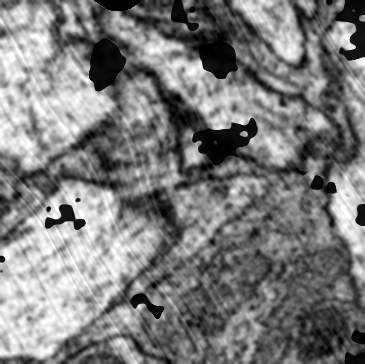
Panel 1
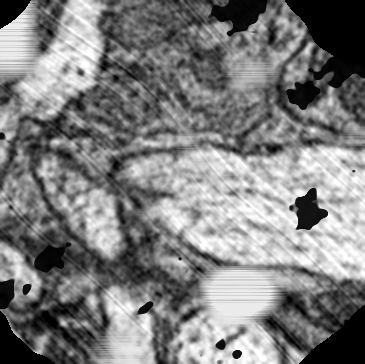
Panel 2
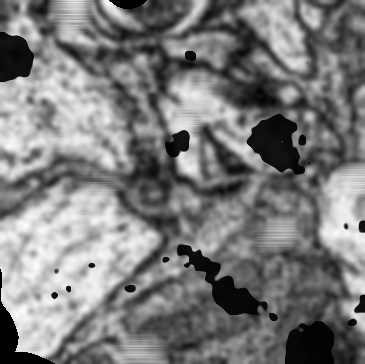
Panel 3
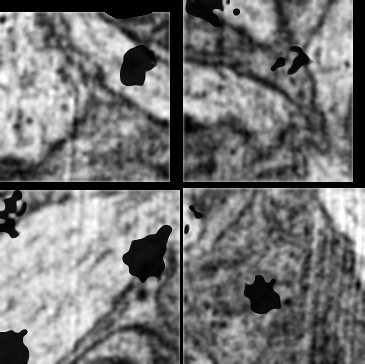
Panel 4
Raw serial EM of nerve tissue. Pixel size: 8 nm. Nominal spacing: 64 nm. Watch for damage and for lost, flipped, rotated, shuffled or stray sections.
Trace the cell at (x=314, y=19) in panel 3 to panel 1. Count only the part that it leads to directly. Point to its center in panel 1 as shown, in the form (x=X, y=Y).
(x=307, y=6)

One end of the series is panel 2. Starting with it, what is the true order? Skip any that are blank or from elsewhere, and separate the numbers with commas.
2, 4, 1, 3

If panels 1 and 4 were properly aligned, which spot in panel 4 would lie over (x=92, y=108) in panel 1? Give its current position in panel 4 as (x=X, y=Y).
(x=76, y=129)

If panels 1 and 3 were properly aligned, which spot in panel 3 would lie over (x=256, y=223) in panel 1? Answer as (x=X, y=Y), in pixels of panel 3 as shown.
(x=248, y=226)

